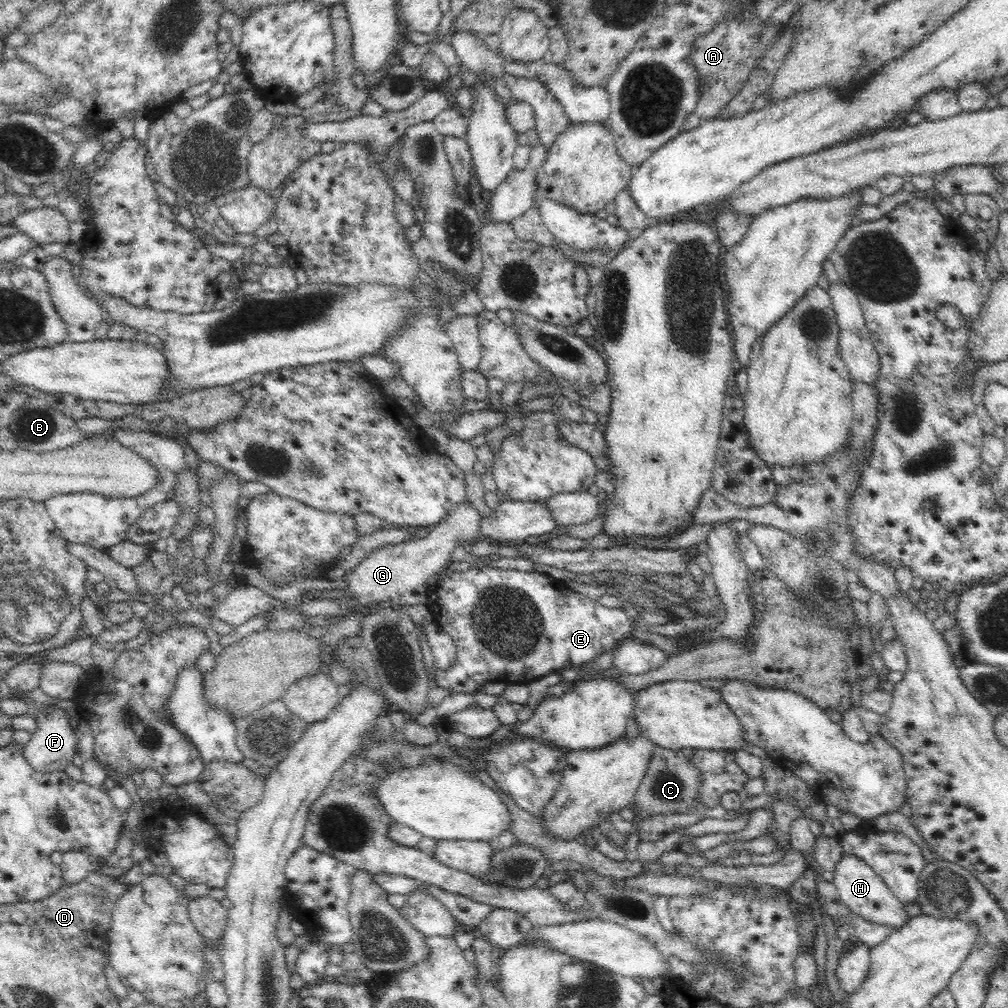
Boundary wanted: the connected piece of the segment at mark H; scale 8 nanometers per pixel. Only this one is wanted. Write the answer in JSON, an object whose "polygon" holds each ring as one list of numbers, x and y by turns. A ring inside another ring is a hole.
{"polygon":[[844,853,842,858,838,860,835,870,833,871,833,884,836,886,838,893,840,893,840,901,844,902,850,908,851,912,869,920,876,924,889,924,898,929,904,922,910,918,904,911,902,902,886,887,882,878,857,855]]}

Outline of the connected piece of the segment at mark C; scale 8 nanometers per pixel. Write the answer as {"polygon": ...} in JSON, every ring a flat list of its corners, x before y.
{"polygon":[[657,746,651,754,646,774,636,791,633,803,640,808,640,812,648,814,664,813,691,813,700,806,698,794,700,794,700,773,696,767,688,761,682,750,670,750]]}

